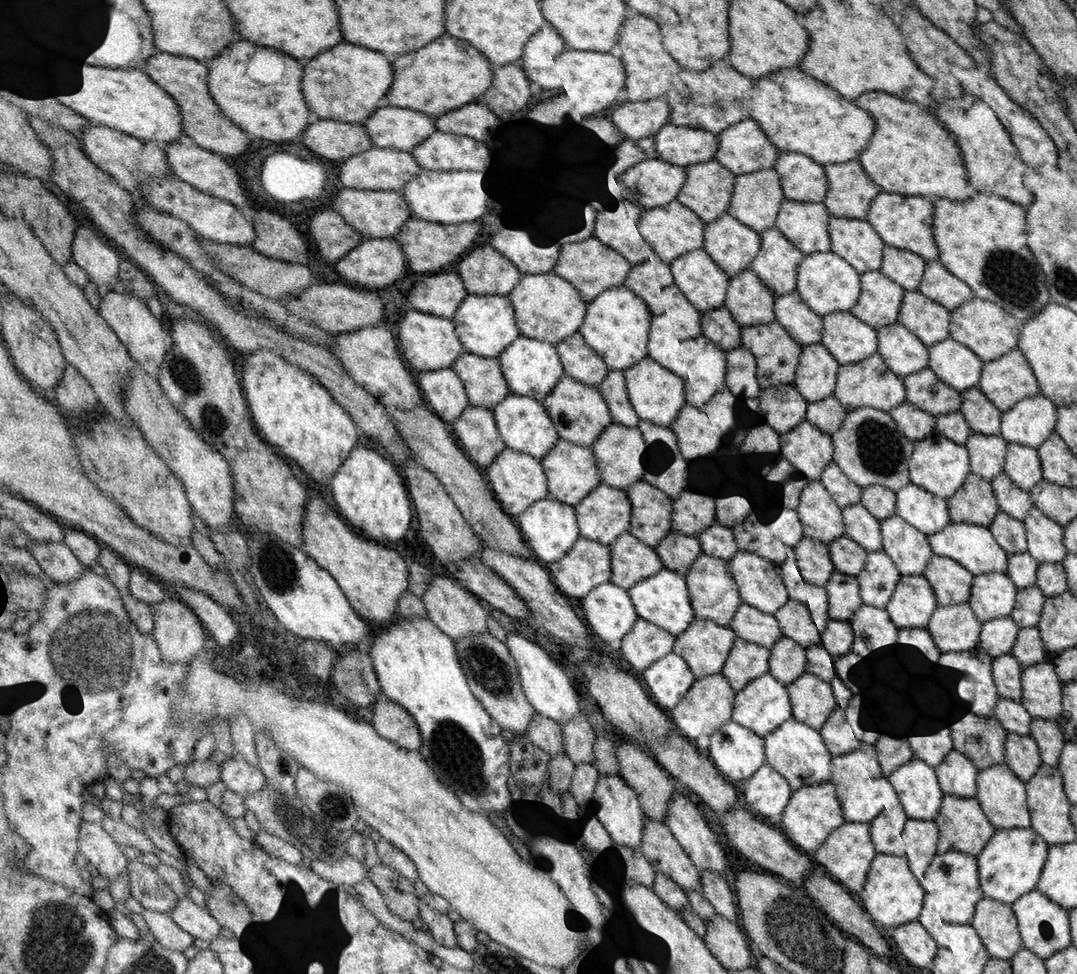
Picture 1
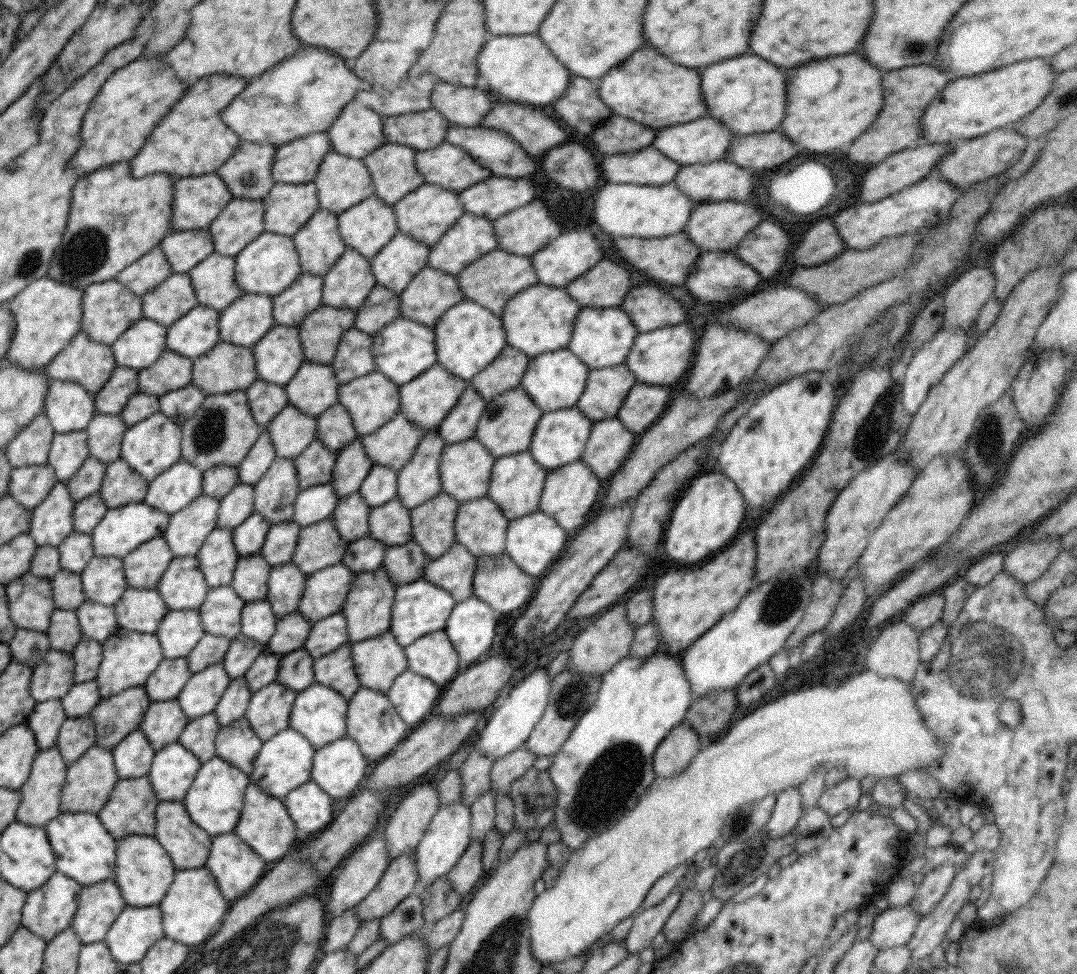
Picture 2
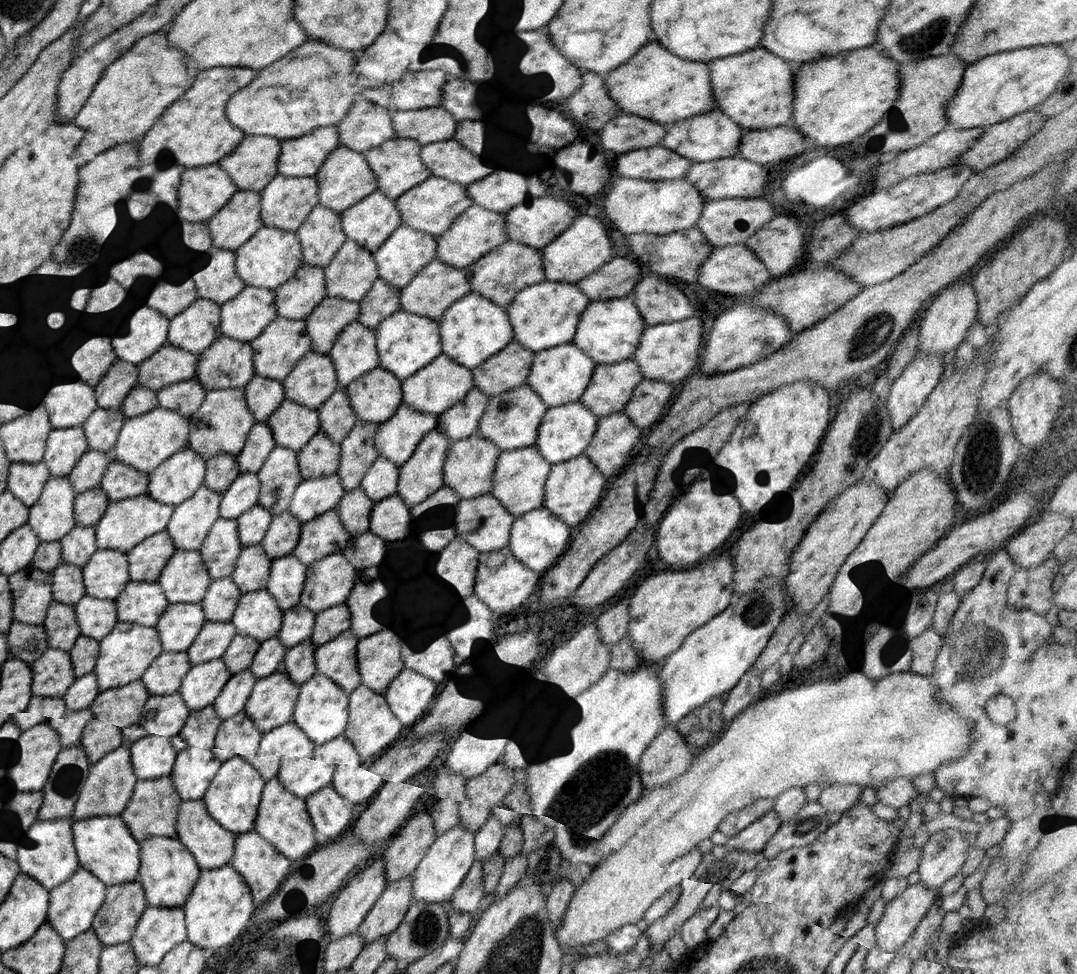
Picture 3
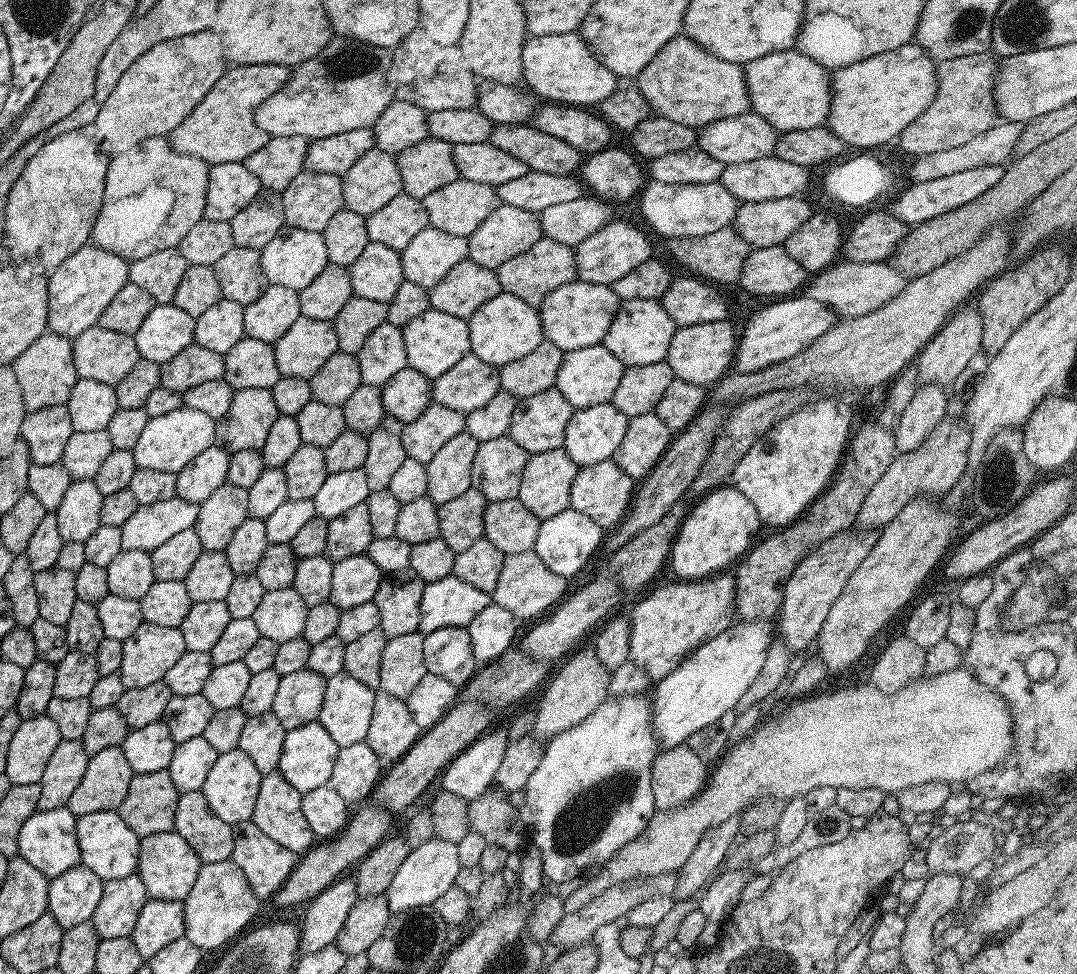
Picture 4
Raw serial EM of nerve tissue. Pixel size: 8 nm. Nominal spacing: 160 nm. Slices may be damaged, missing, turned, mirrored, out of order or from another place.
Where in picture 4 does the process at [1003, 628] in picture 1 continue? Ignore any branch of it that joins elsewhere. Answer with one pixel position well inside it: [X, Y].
[120, 616]

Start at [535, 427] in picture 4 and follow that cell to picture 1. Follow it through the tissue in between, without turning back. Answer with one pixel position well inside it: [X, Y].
[579, 412]

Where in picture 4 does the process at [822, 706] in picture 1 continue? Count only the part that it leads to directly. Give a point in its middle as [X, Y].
[300, 696]

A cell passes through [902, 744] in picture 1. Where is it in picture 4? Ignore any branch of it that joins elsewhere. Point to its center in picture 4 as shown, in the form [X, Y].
[223, 732]

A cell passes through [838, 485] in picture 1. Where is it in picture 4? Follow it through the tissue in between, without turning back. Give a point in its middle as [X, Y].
[285, 436]

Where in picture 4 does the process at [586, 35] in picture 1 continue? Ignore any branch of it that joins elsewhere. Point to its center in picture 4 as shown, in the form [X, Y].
[556, 3]

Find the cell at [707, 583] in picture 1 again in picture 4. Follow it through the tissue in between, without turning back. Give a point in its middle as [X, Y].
[398, 597]

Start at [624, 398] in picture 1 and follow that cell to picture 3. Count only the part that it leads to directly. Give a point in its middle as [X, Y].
[462, 421]

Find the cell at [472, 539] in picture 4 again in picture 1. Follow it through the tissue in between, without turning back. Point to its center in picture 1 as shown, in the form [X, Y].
[651, 513]

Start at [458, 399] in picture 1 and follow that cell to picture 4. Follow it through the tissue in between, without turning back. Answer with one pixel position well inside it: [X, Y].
[677, 408]

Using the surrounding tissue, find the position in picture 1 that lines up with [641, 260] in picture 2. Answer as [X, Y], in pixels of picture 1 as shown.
[429, 245]

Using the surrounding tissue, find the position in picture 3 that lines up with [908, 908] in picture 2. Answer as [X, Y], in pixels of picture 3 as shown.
[896, 905]

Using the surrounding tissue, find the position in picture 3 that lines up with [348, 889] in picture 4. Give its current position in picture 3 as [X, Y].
[360, 892]

